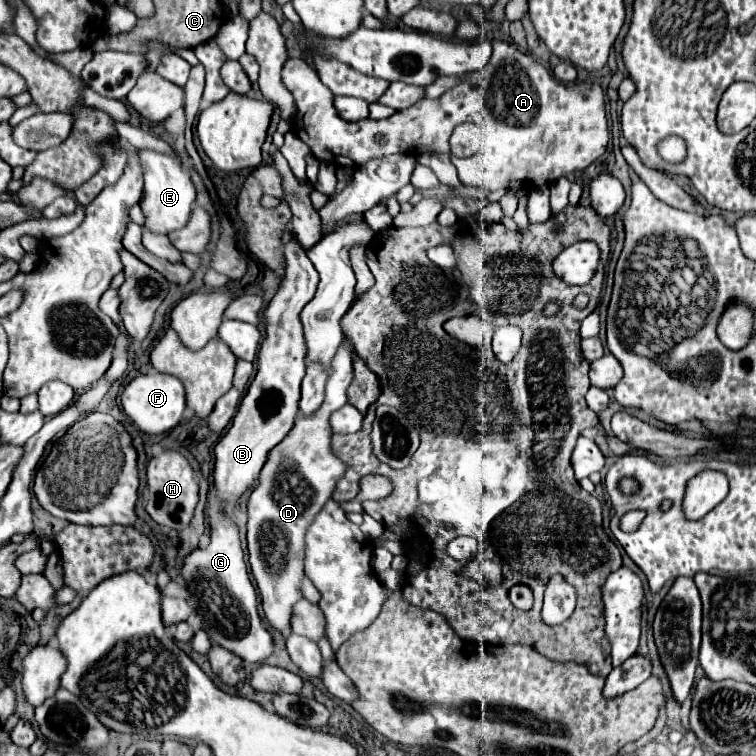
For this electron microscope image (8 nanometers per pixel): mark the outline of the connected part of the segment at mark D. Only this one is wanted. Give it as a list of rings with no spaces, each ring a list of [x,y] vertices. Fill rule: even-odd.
[[[344,341],[340,345],[340,349],[336,351],[336,357],[332,359],[332,375],[330,375],[330,383],[326,385],[326,399],[324,405],[312,413],[312,417],[304,417],[298,415],[294,427],[290,429],[288,437],[284,437],[284,441],[280,441],[280,445],[276,445],[276,449],[272,449],[268,453],[268,461],[264,463],[264,469],[260,471],[258,477],[258,485],[252,489],[250,497],[248,497],[248,551],[250,551],[250,569],[252,575],[256,579],[258,591],[262,595],[262,609],[264,615],[270,623],[270,627],[278,629],[284,637],[290,635],[290,617],[292,617],[292,607],[296,605],[296,601],[302,599],[302,577],[304,577],[304,535],[308,525],[314,521],[314,517],[318,515],[318,511],[324,507],[324,503],[332,497],[332,491],[338,483],[338,479],[344,475],[344,463],[332,453],[330,449],[330,425],[328,425],[328,417],[332,411],[340,409],[346,403],[346,389],[352,381],[352,349],[350,345]]]

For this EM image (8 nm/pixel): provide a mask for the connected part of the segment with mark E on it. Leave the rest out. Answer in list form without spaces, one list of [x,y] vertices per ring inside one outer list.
[[[140,151],[140,159],[144,169],[144,197],[140,201],[140,207],[144,211],[144,227],[164,235],[182,229],[190,219],[192,203],[196,199],[196,189],[190,175],[170,155],[162,155],[156,151]]]

